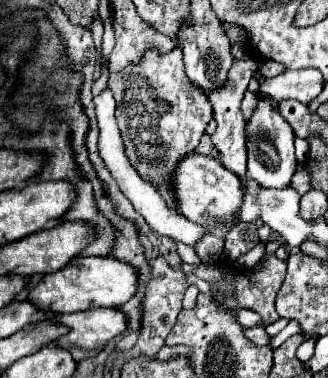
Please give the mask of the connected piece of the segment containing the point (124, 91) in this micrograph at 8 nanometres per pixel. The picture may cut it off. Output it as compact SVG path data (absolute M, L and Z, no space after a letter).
M173 48L163 56L155 54L155 50L147 50L139 66L127 66L127 70L111 72L109 82L117 100L115 116L131 164L141 178L157 186L169 206L175 206L175 202L171 202L171 194L167 194L167 174L171 174L171 166L175 166L183 154L197 148L205 126L213 118L213 108L207 96L199 94L199 90L187 82L179 48Z

